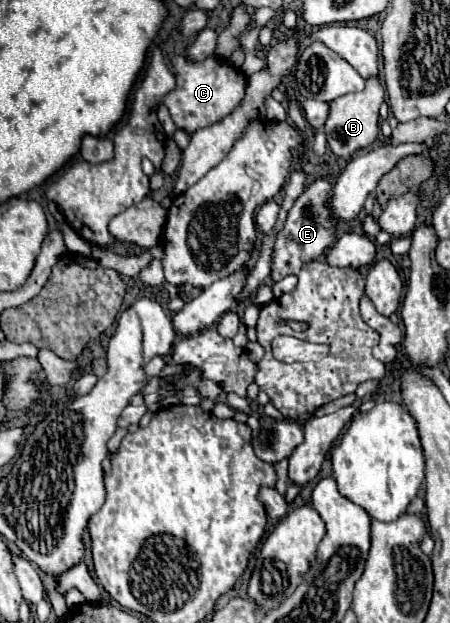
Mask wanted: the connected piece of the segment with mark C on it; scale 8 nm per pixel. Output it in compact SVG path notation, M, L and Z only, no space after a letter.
M176 55L172 57L172 69L176 71L176 87L168 93L168 97L164 97L162 103L168 107L176 127L186 133L220 121L224 115L234 111L244 97L244 73L236 71L236 67L232 67L228 61L220 63L218 57L190 61L186 55Z

